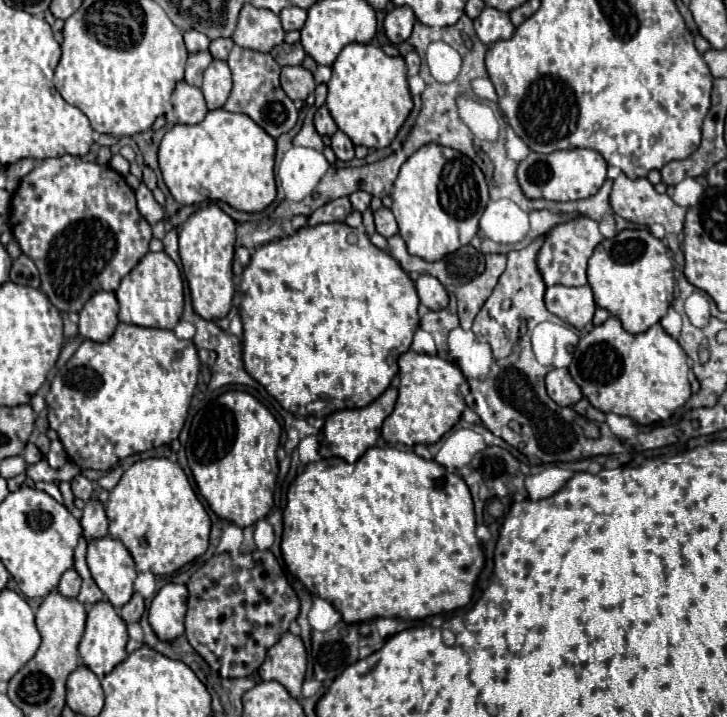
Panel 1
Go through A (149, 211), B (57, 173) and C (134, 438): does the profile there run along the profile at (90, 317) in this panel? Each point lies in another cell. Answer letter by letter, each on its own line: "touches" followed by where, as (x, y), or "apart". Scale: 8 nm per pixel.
A: apart
B: touches (93, 295)
C: touches (103, 341)

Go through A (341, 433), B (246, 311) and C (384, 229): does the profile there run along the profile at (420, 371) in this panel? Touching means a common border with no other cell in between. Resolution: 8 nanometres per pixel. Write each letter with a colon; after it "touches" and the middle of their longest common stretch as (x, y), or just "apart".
A: touches (390, 412)
B: touches (397, 362)
C: apart

